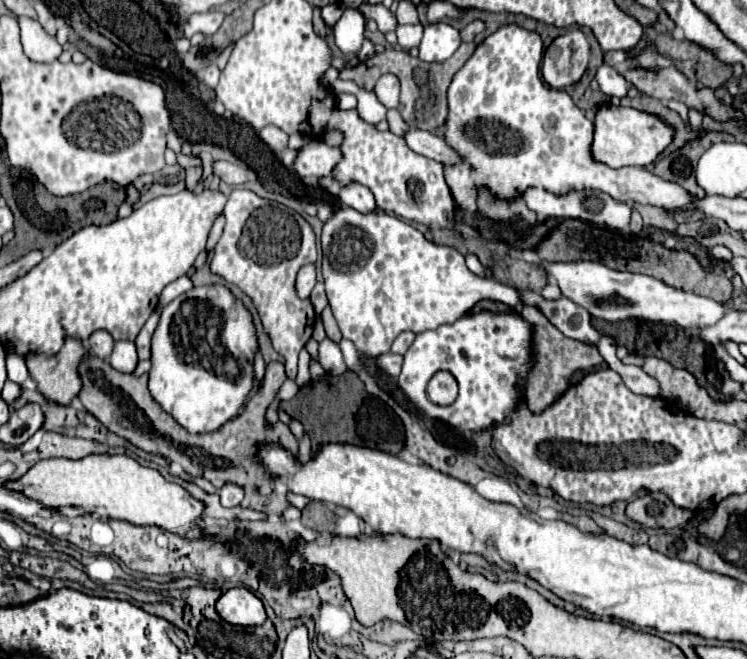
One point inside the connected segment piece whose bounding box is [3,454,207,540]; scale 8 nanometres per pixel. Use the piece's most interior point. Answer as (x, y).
(114, 486)

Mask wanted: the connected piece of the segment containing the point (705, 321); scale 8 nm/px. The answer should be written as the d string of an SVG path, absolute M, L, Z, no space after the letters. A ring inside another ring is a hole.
M541 262L551 282L555 282L563 296L587 308L593 318L619 322L627 318L679 324L679 326L711 326L727 314L727 306L693 292L675 290L661 280L645 274L617 272L597 262Z

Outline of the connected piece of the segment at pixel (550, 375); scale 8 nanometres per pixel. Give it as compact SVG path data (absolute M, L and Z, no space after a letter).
M547 320L543 326L533 326L533 354L535 354L535 366L529 374L529 386L527 386L527 406L533 414L545 412L545 408L549 408L569 390L573 372L591 370L603 362L595 346L587 346L573 338L563 336Z

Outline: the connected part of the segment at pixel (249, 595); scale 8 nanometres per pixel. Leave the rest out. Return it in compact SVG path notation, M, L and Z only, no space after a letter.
M231 588L217 600L217 614L235 626L257 626L265 622L263 602L247 588Z

